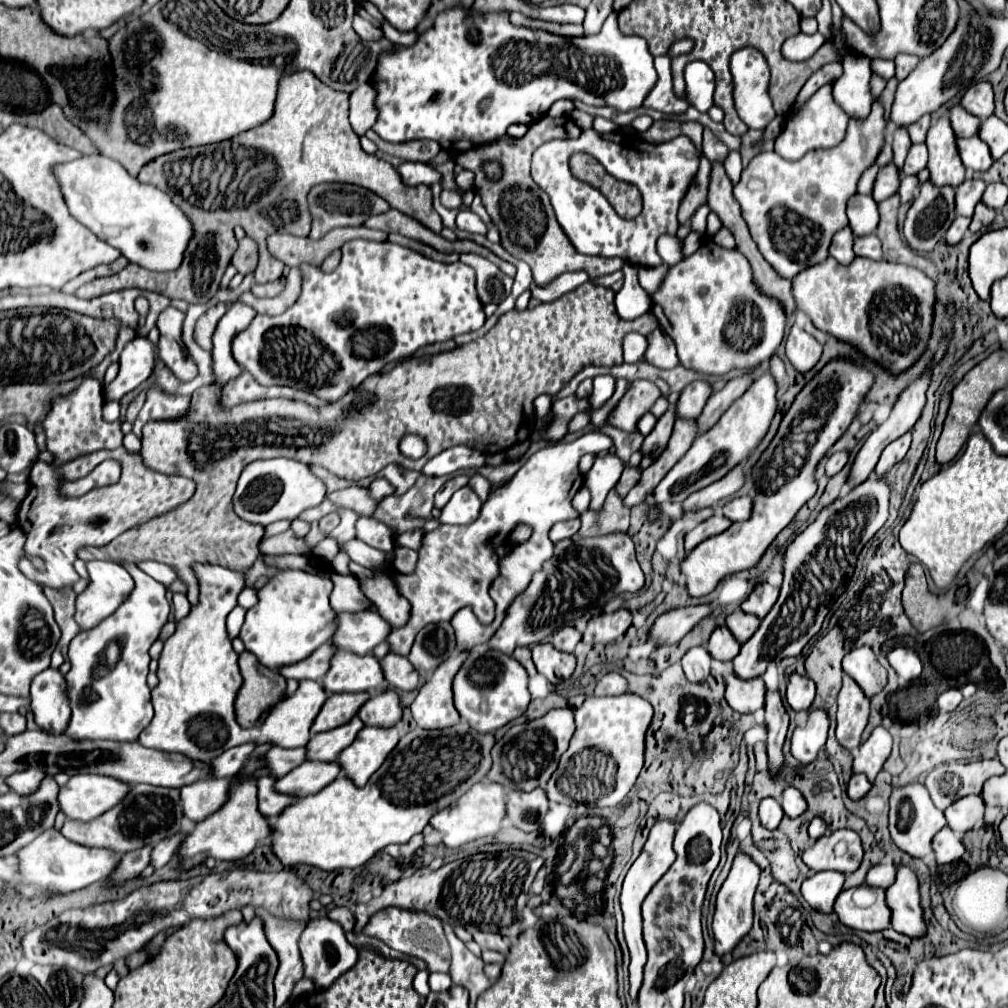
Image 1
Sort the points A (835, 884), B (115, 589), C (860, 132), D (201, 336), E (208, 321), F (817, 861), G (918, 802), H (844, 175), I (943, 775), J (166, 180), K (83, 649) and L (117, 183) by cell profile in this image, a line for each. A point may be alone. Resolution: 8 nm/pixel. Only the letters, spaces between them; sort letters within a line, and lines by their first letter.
A
B
C H
D E
F
G
I
J
K
L

